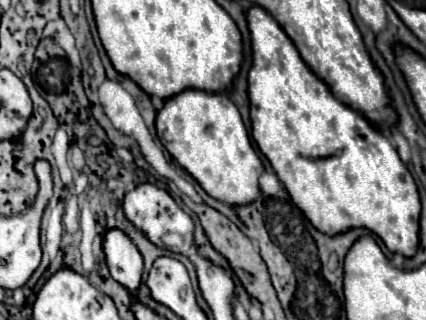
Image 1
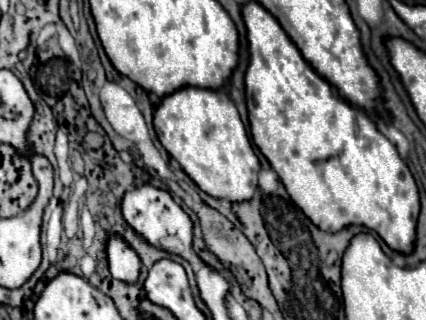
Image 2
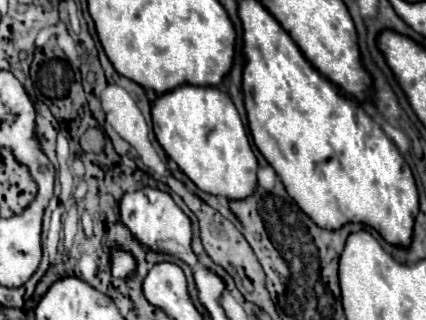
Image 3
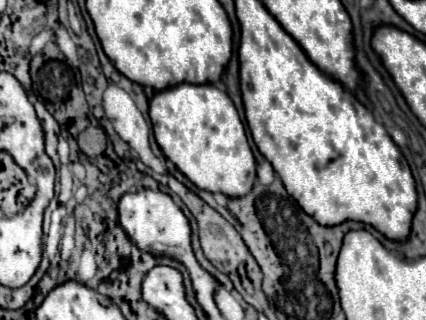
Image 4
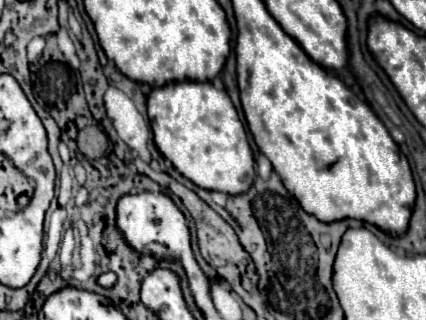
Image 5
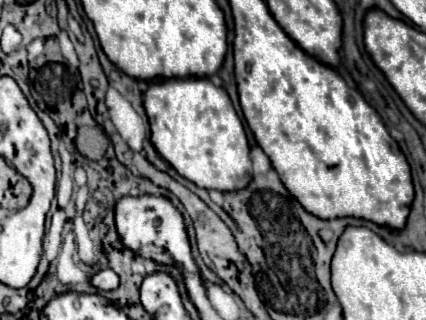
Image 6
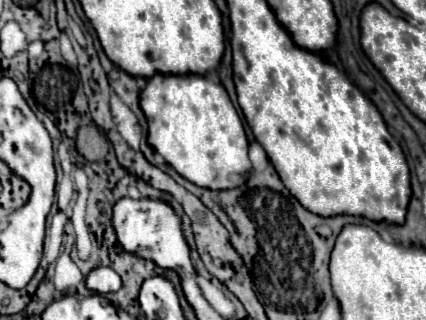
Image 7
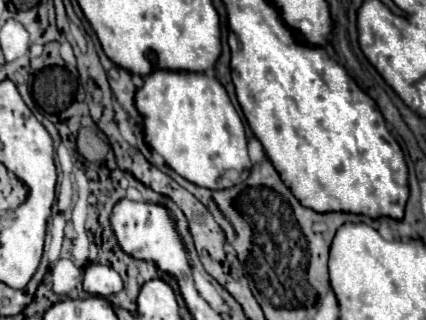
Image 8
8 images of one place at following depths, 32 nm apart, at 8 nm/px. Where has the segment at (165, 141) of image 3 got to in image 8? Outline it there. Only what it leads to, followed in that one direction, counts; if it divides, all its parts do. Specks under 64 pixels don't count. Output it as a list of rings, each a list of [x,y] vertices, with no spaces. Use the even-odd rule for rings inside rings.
[[[154,70],[136,92],[136,108],[144,116],[144,138],[166,164],[196,186],[222,190],[244,182],[252,162],[246,148],[244,124],[224,86],[200,72]]]

